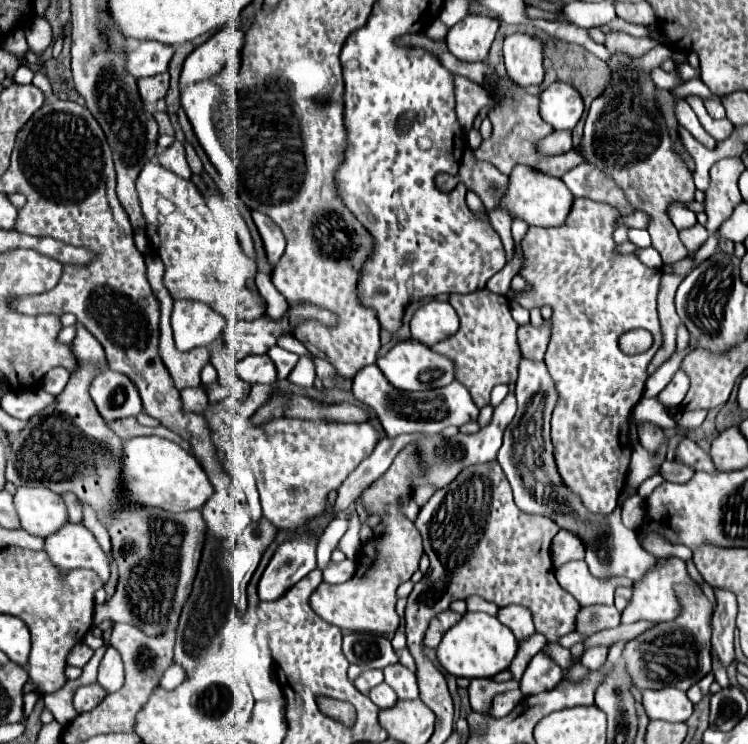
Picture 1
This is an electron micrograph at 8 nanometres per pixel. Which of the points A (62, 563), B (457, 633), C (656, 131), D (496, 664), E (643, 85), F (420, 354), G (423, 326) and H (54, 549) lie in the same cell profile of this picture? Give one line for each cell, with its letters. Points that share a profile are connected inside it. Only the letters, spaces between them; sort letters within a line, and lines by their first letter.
A H
B D
C E
F
G

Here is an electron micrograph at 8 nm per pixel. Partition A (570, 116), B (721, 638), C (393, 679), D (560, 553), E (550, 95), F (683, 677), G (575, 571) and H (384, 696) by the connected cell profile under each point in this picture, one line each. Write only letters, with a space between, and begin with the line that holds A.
A E
B
C
D
F
G
H

